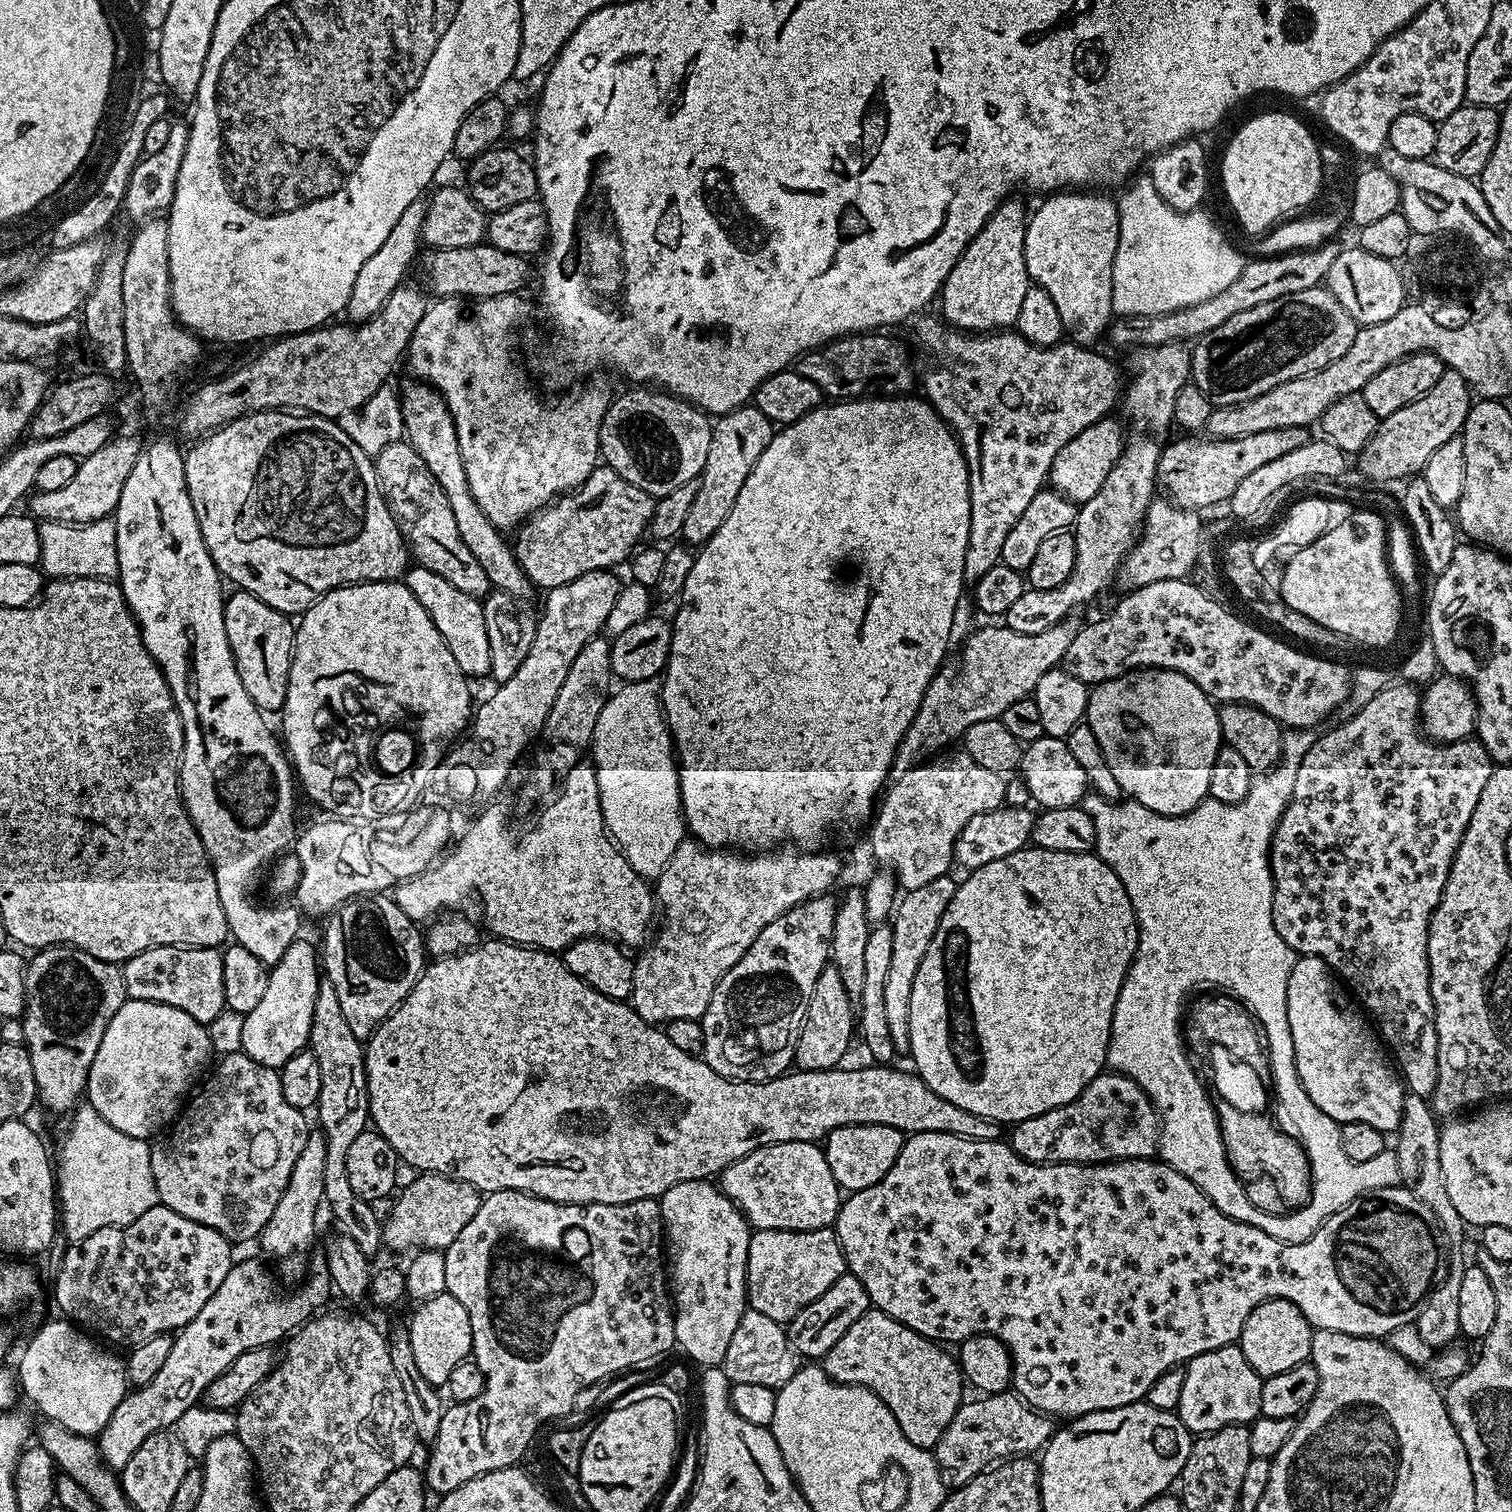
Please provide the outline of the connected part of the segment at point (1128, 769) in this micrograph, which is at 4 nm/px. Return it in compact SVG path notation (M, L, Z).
M1137 668L1135 672L1127 672L1113 680L1103 680L1088 693L1086 723L1090 730L1094 730L1094 738L1098 738L1098 746L1102 746L1106 766L1110 766L1110 774L1114 774L1121 793L1132 799L1129 801L1135 802L1148 812L1157 812L1163 816L1184 816L1190 810L1197 808L1201 802L1209 799L1210 774L1214 771L1214 758L1218 758L1218 750L1222 746L1220 713L1212 697L1207 696L1194 682L1190 682L1190 678L1186 678L1186 674L1165 668Z

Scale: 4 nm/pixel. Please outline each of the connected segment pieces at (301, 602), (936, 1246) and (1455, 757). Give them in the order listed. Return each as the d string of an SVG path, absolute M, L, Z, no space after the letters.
M265 410L250 412L223 424L197 439L192 449L184 452L184 469L186 470L186 486L190 494L190 502L194 502L194 514L198 518L198 526L202 530L202 538L208 547L208 553L221 577L229 585L254 594L266 606L285 614L303 614L318 597L346 584L373 584L379 580L399 581L410 564L410 553L405 545L398 526L388 512L388 503L380 492L376 481L376 466L371 455L364 453L340 428L335 419L327 416L297 414L292 410Z
M917 1132L909 1135L904 1141L894 1166L890 1166L887 1174L878 1182L874 1182L874 1186L866 1186L866 1190L858 1190L851 1193L841 1203L840 1213L836 1215L834 1231L836 1233L836 1240L839 1242L840 1249L844 1255L847 1271L852 1272L854 1278L858 1278L858 1282L862 1282L862 1286L866 1286L868 1303L871 1307L878 1309L880 1312L885 1312L887 1316L902 1322L906 1326L910 1326L910 1330L922 1334L928 1340L935 1340L937 1342L953 1340L953 1342L959 1342L971 1336L985 1335L998 1337L1007 1346L1008 1351L1012 1353L1012 1384L1014 1385L1016 1395L1022 1397L1037 1412L1047 1414L1052 1418L1057 1418L1056 1416L1075 1418L1077 1416L1085 1416L1091 1412L1121 1408L1127 1404L1143 1401L1147 1397L1150 1386L1154 1386L1154 1378L1158 1378L1166 1370L1187 1365L1188 1361L1194 1359L1198 1354L1206 1354L1210 1350L1218 1350L1227 1344L1236 1344L1242 1334L1242 1326L1246 1322L1246 1318L1250 1318L1250 1310L1254 1310L1254 1306L1258 1306L1263 1300L1289 1300L1294 1302L1294 1306L1298 1306L1298 1310L1302 1310L1302 1314L1308 1320L1308 1323L1316 1330L1334 1330L1342 1334L1350 1334L1351 1336L1387 1338L1394 1330L1398 1330L1402 1326L1415 1321L1417 1314L1420 1313L1421 1304L1428 1299L1428 1294L1432 1291L1434 1281L1437 1279L1438 1273L1446 1260L1445 1245L1440 1245L1440 1240L1442 1241L1440 1224L1434 1218L1430 1206L1422 1206L1422 1202L1418 1202L1418 1198L1414 1198L1414 1194L1410 1189L1403 1186L1375 1188L1373 1192L1365 1192L1363 1196L1358 1197L1356 1200L1351 1200L1342 1210L1338 1210L1306 1242L1287 1244L1270 1234L1266 1234L1266 1230L1258 1230L1258 1226L1250 1226L1246 1222L1238 1222L1234 1218L1222 1214L1222 1210L1218 1210L1218 1206L1214 1206L1210 1202L1210 1198L1206 1198L1206 1194L1202 1194L1202 1190L1198 1190L1198 1186L1194 1186L1194 1182L1190 1182L1190 1178L1178 1174L1178 1170L1174 1170L1171 1166L1156 1158L1146 1160L1110 1160L1107 1164L1032 1164L1028 1160L1022 1159L1012 1149L1011 1143L1005 1142L1003 1139L967 1140L961 1136L942 1134L941 1132Z
M1411 682L1399 683L1389 683L1387 688L1374 694L1374 698L1366 702L1366 706L1351 713L1353 716L1345 724L1340 724L1321 736L1317 735L1310 750L1302 758L1298 766L1298 778L1294 778L1294 794L1278 822L1270 849L1272 921L1274 930L1278 930L1286 946L1290 946L1293 952L1300 956L1317 956L1325 960L1328 967L1351 989L1355 999L1361 1005L1365 1004L1363 1007L1371 1013L1374 1020L1376 1015L1375 1023L1378 1025L1379 1035L1402 1077L1405 1089L1428 1098L1438 1082L1438 1034L1434 1023L1434 1002L1430 994L1428 973L1428 927L1432 921L1432 912L1442 898L1442 890L1446 886L1454 854L1462 842L1462 834L1470 822L1470 814L1474 814L1474 806L1478 806L1482 786L1486 786L1486 778L1490 778L1494 762L1489 758L1488 751L1475 738L1459 740L1453 744L1437 744L1429 740L1420 727L1421 689Z

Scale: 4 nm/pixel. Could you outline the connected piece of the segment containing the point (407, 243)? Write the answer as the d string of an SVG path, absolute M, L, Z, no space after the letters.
M421 198L410 202L410 206L406 206L406 210L402 210L398 222L394 222L386 242L382 242L382 246L378 246L378 250L374 250L374 254L370 254L370 258L366 258L366 262L362 262L362 270L358 270L358 278L354 278L354 290L348 299L346 316L349 321L363 322L372 319L374 314L378 314L378 310L382 310L386 298L390 298L390 294L394 294L396 287L405 283L407 276L404 275L408 272L408 266L411 262L413 265L422 248L420 235L427 209L427 199Z

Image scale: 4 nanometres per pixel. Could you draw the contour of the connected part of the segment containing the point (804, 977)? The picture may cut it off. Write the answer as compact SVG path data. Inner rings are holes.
M835 895L816 896L791 908L782 918L774 918L774 922L754 938L746 954L722 974L718 986L714 986L714 998L710 998L706 1014L699 1019L704 1035L702 1059L722 1077L761 1084L785 1075L793 1067L796 1043L808 1016L814 985L818 982L818 974L830 964L830 941L837 903Z

